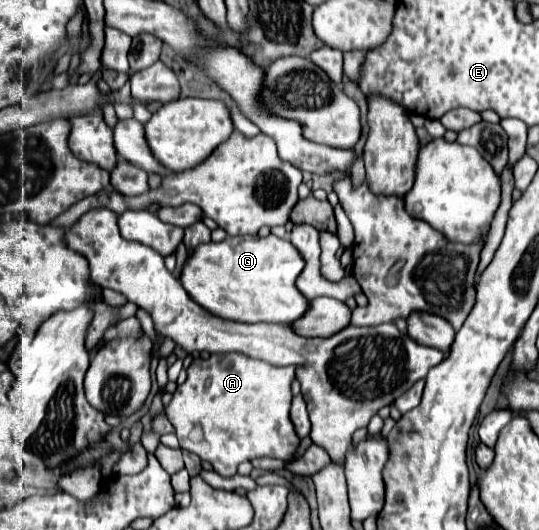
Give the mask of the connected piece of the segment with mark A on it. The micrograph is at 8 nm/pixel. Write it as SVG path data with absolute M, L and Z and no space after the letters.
M216 355L210 359L194 359L188 367L188 379L178 385L174 399L166 407L180 449L188 449L202 461L210 461L212 469L222 477L234 477L242 461L256 457L292 459L300 445L288 415L294 373L294 367L260 365L252 357Z

